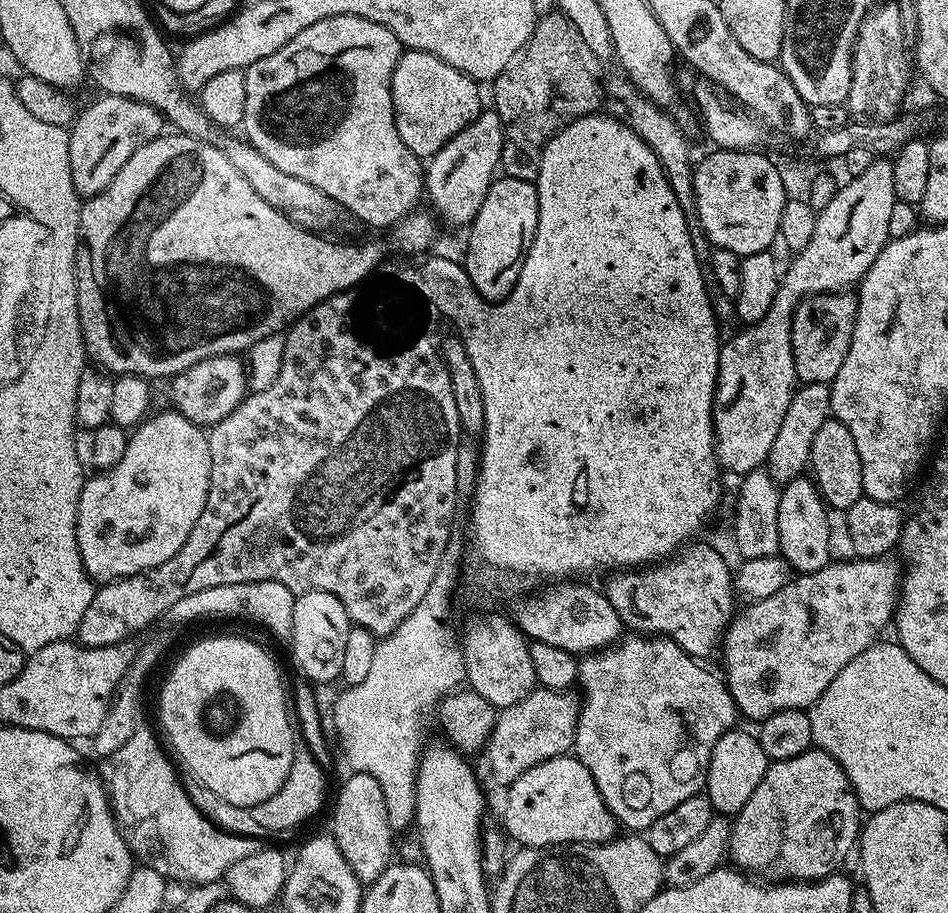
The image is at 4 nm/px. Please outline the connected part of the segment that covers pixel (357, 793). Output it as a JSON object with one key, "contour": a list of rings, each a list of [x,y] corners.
{"contour":[[[352,772],[349,780],[340,788],[336,796],[336,809],[332,812],[330,835],[336,840],[338,850],[346,858],[350,869],[367,886],[377,880],[388,865],[393,863],[392,835],[394,829],[388,820],[386,802],[382,798],[382,786],[365,772]]]}

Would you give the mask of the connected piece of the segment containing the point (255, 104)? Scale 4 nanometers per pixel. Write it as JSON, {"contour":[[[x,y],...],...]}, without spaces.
{"contour":[[[335,16],[334,18],[322,18],[322,22],[314,22],[314,26],[302,30],[298,38],[290,38],[282,50],[270,54],[270,58],[262,58],[254,62],[244,72],[246,78],[246,114],[242,125],[243,135],[248,143],[253,144],[266,158],[266,162],[274,162],[278,170],[283,170],[286,174],[294,174],[294,178],[302,178],[302,182],[310,182],[310,186],[318,186],[322,194],[334,198],[334,202],[340,204],[345,213],[357,216],[364,224],[369,224],[372,228],[391,229],[408,212],[417,207],[416,204],[425,195],[424,186],[425,165],[421,157],[415,156],[402,142],[402,137],[398,135],[398,126],[394,122],[394,102],[392,101],[392,75],[398,66],[402,55],[402,46],[398,38],[386,26],[378,26],[378,22],[370,22],[366,18],[357,16]]]}

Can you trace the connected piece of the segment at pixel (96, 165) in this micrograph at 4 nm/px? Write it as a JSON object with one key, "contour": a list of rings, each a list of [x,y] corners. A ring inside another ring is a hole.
{"contour":[[[97,95],[93,104],[79,109],[78,115],[68,128],[70,146],[70,178],[74,178],[76,193],[87,198],[106,190],[114,180],[114,174],[126,166],[130,154],[140,144],[162,135],[166,121],[154,106],[125,96]]]}

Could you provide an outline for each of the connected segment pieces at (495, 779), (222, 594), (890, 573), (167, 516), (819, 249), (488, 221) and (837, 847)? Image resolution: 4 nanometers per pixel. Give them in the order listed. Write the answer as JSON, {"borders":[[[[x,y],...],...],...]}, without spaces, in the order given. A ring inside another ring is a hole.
{"borders":[[[[537,687],[522,702],[514,702],[514,706],[497,711],[496,721],[488,740],[480,749],[474,760],[474,771],[481,789],[500,788],[507,790],[517,778],[526,774],[534,766],[546,762],[555,756],[566,756],[573,751],[576,742],[576,723],[580,717],[581,701],[572,697],[571,691],[556,692],[553,688]]],[[[234,582],[226,586],[210,586],[210,590],[198,590],[198,594],[189,594],[187,598],[182,598],[172,608],[171,619],[176,620],[200,620],[203,616],[241,616],[244,620],[253,620],[256,624],[261,624],[266,631],[278,639],[287,641],[294,630],[294,602],[297,593],[286,590],[282,582]]],[[[877,558],[875,560],[851,559],[840,561],[837,559],[835,562],[822,566],[822,570],[814,570],[813,572],[797,575],[789,580],[786,586],[782,586],[782,590],[778,590],[778,594],[770,594],[770,598],[762,598],[762,602],[754,602],[741,607],[733,615],[727,630],[724,631],[724,639],[722,641],[722,653],[724,652],[724,672],[722,671],[722,676],[728,685],[730,694],[734,698],[739,715],[743,719],[745,716],[748,720],[762,722],[774,715],[775,712],[781,712],[782,710],[790,710],[791,708],[811,709],[812,703],[820,697],[822,690],[826,690],[826,686],[830,686],[830,682],[834,682],[834,678],[838,678],[838,673],[846,667],[846,662],[854,662],[854,658],[858,658],[858,654],[862,654],[862,650],[866,650],[870,645],[877,643],[881,639],[880,631],[887,624],[889,627],[893,623],[902,579],[901,565],[895,559],[892,561],[892,558]]],[[[167,411],[160,412],[157,416],[154,416],[155,414],[149,415],[129,435],[126,454],[122,454],[122,460],[116,466],[97,471],[92,474],[96,476],[89,475],[85,479],[76,503],[76,537],[78,538],[78,550],[82,558],[82,566],[88,571],[93,581],[121,580],[130,574],[138,574],[142,570],[162,566],[162,562],[166,562],[166,558],[174,558],[174,554],[178,554],[178,550],[182,550],[182,542],[186,542],[186,538],[190,538],[190,530],[194,530],[194,522],[198,522],[198,514],[202,514],[202,510],[206,506],[206,498],[210,490],[210,446],[205,429],[201,425],[190,422],[190,418],[186,418],[180,412]]],[[[876,158],[862,174],[845,179],[837,187],[836,193],[826,202],[824,209],[817,211],[814,234],[804,249],[792,256],[792,265],[783,269],[780,289],[774,294],[770,310],[757,324],[741,327],[737,336],[723,341],[718,358],[718,378],[712,407],[712,429],[716,435],[716,463],[725,473],[733,472],[736,478],[743,478],[747,472],[755,472],[767,461],[770,446],[782,426],[782,417],[790,406],[798,381],[794,370],[794,350],[792,349],[792,319],[794,309],[805,296],[817,296],[820,292],[843,292],[859,285],[860,281],[874,266],[874,258],[890,240],[888,236],[890,214],[894,211],[897,198],[894,194],[894,170],[892,160]]],[[[501,175],[492,181],[486,198],[468,232],[468,253],[462,256],[474,290],[483,300],[505,300],[518,282],[522,262],[538,230],[538,190],[535,183],[522,178]]],[[[813,746],[794,758],[769,763],[762,782],[732,820],[728,856],[739,871],[768,882],[821,880],[841,871],[840,863],[857,847],[861,827],[862,809],[846,770],[833,756]]]]}

